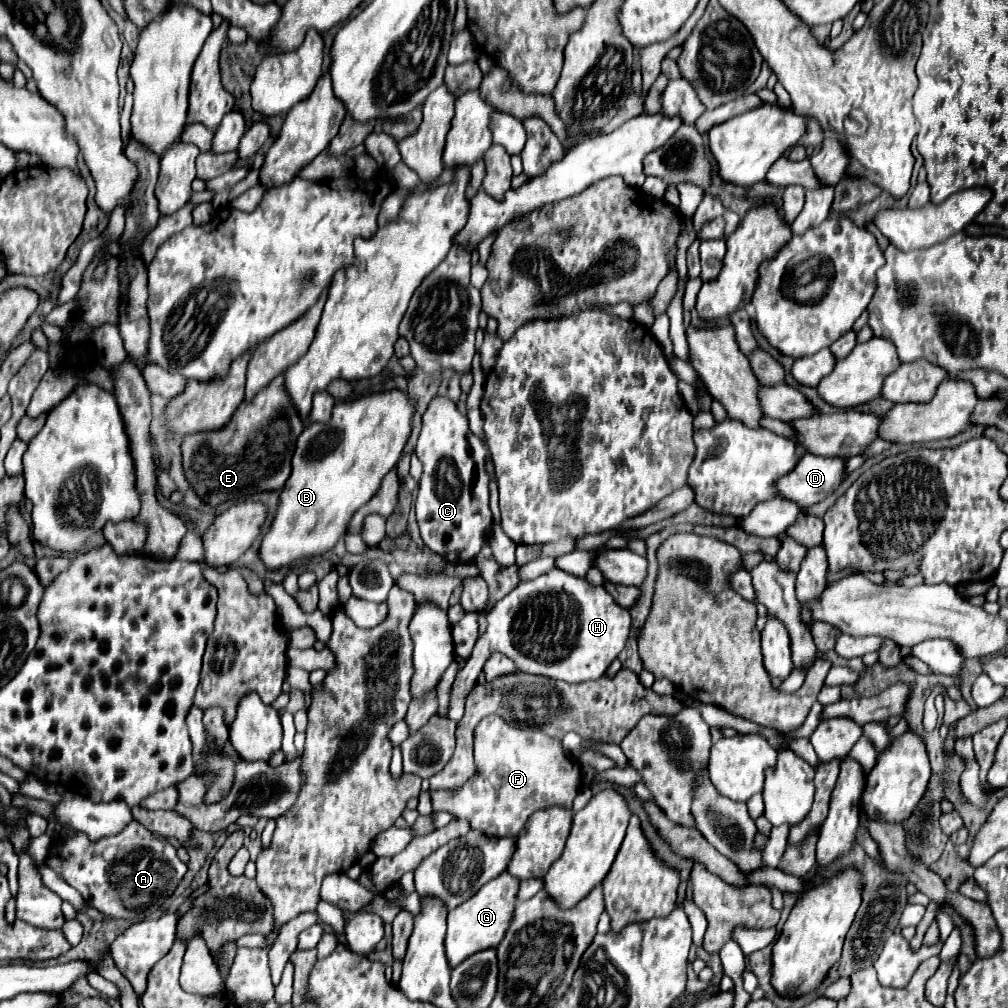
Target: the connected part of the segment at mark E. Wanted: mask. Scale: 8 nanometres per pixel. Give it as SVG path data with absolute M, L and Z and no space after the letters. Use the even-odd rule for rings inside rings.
M282 376L274 378L250 402L242 402L228 428L190 434L182 442L184 476L196 496L216 508L224 502L242 502L258 492L276 492L290 476L290 460L304 424L292 406Z

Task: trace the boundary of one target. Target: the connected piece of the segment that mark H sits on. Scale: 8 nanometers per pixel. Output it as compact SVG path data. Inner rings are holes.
M552 568L530 582L520 582L492 608L486 620L486 632L478 638L466 666L452 686L448 718L454 722L462 720L464 696L472 690L492 652L508 656L522 672L578 684L600 678L610 662L624 650L630 634L628 608L616 604L604 586L592 586L584 578L558 568Z

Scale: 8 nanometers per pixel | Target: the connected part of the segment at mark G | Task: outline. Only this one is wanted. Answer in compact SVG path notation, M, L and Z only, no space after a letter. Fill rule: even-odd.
M502 872L500 876L484 884L470 900L466 900L454 910L448 910L448 932L444 948L450 968L456 968L462 960L472 956L474 952L496 948L500 944L512 920L512 912L516 906L516 892L518 892L518 880L512 878L508 872Z

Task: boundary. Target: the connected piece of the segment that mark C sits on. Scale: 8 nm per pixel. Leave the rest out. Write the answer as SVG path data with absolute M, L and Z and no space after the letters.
M436 396L428 404L414 452L424 464L416 496L416 520L426 546L444 554L452 564L474 560L492 534L492 512L488 506L490 476L484 468L486 448L480 438L470 432L468 418L458 412L450 398Z

